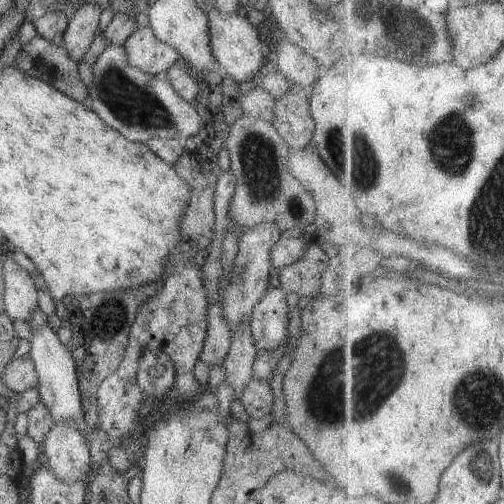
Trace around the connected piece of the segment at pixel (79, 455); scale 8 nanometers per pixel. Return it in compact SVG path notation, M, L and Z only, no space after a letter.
M71 420L51 424L40 454L45 465L63 482L81 480L86 483L90 478L88 446Z

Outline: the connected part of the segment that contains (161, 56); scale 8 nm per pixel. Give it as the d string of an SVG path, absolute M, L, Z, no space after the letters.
M138 27L122 44L127 62L152 77L162 74L179 58L167 43L157 40L150 27Z

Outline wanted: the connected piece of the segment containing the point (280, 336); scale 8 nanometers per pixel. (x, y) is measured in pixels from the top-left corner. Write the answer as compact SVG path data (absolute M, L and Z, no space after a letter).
M279 286L268 288L262 299L255 304L248 324L256 352L275 350L287 344L286 292Z

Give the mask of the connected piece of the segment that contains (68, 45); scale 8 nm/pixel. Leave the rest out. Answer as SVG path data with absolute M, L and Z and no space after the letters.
M84 3L69 18L63 33L62 47L73 62L79 62L88 51L98 28L101 9L97 5Z

